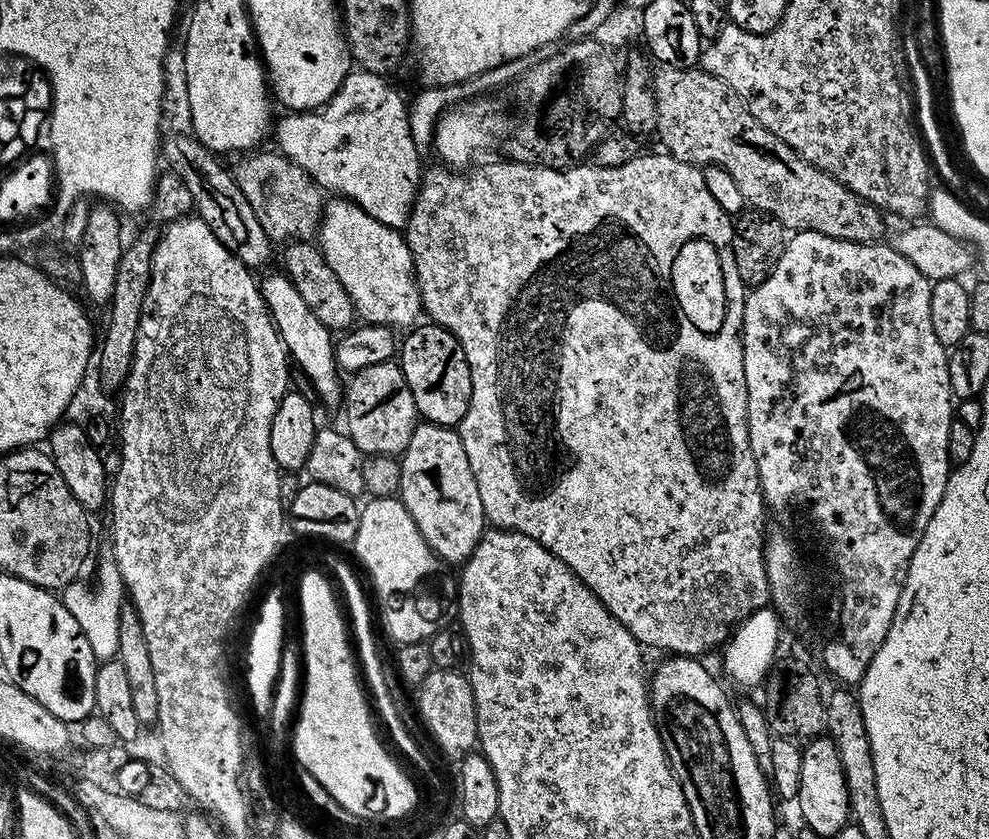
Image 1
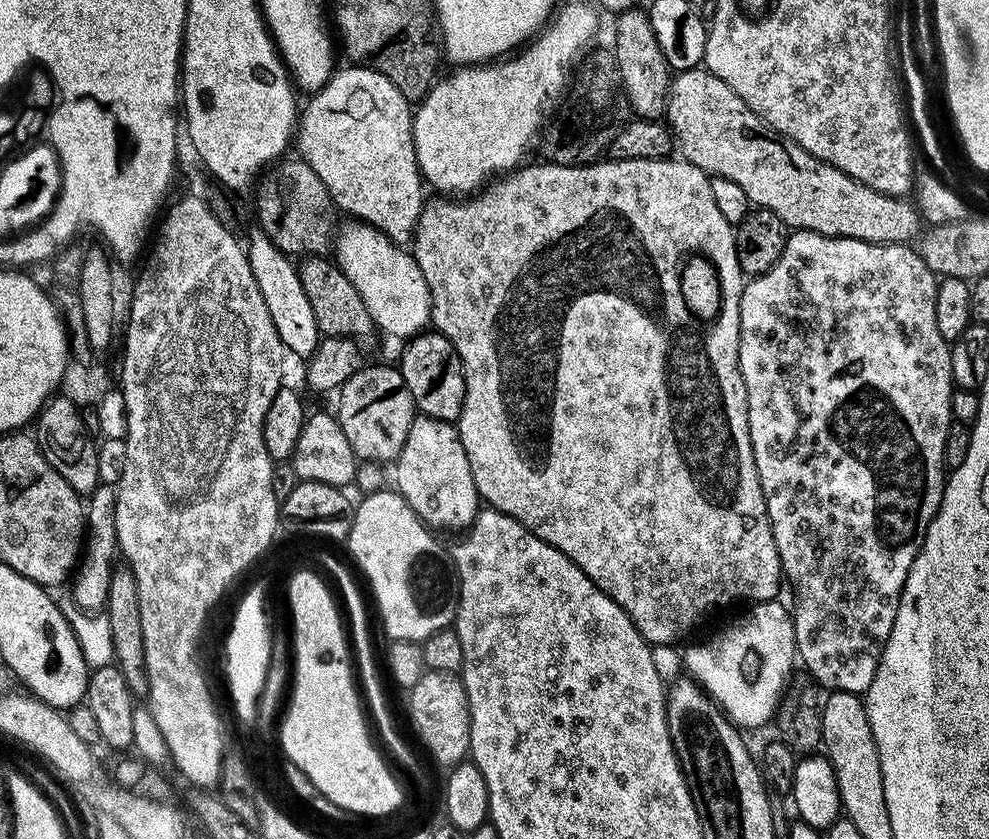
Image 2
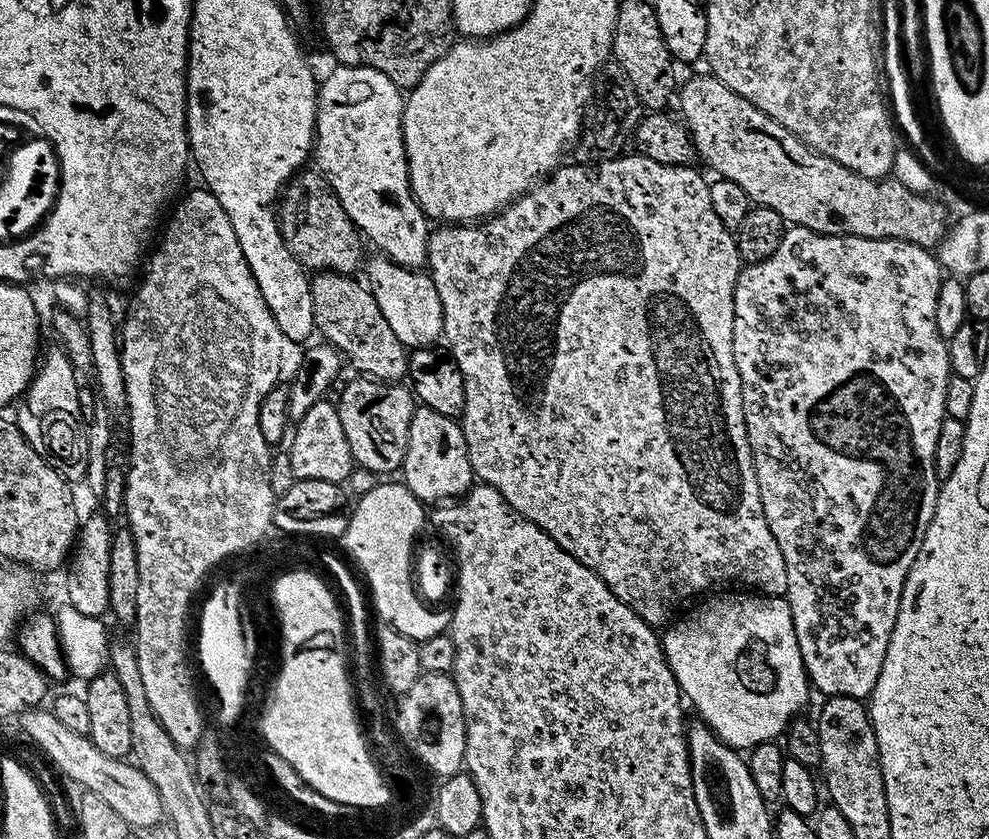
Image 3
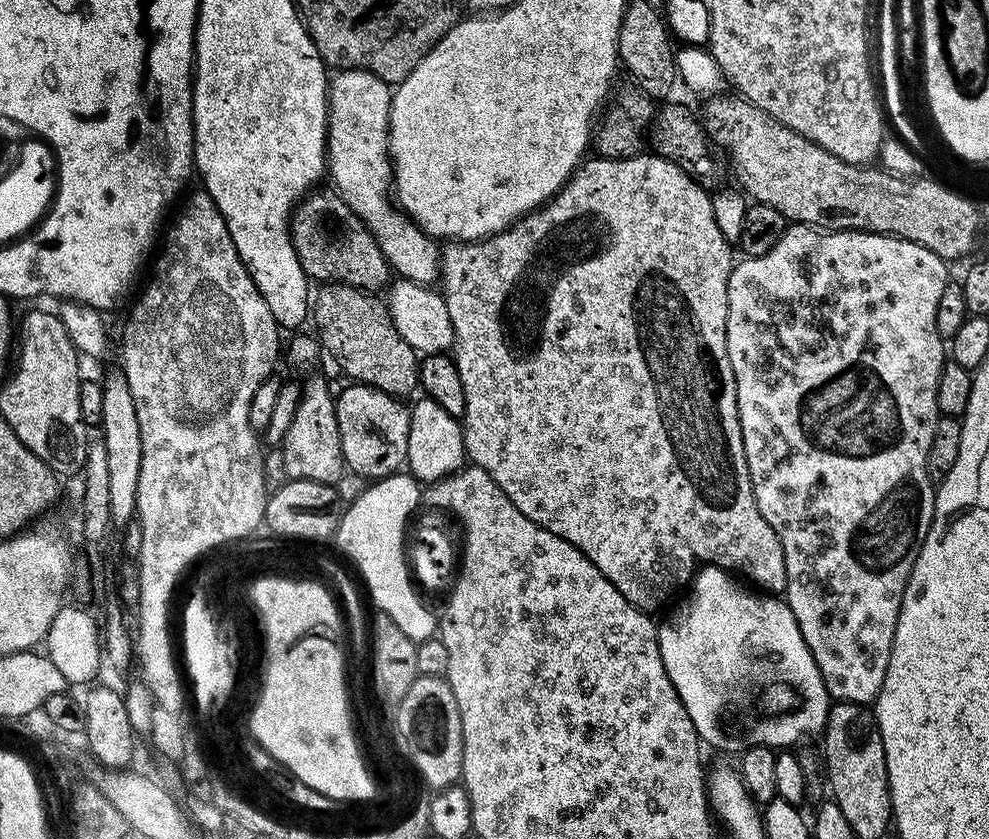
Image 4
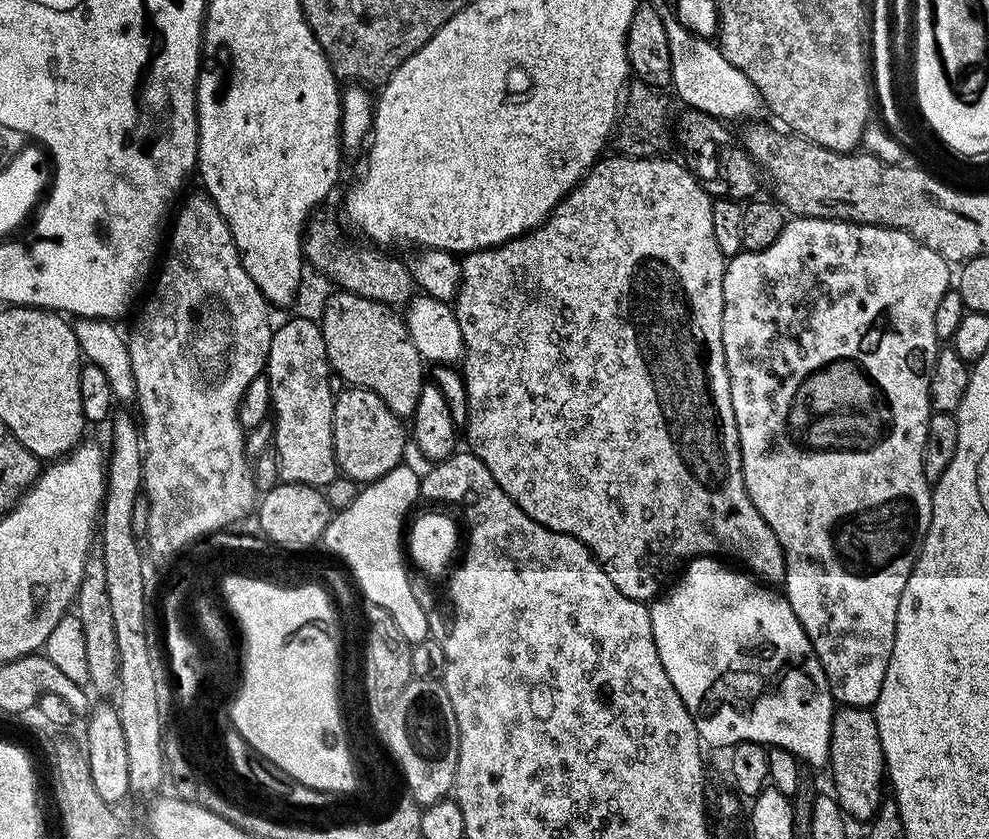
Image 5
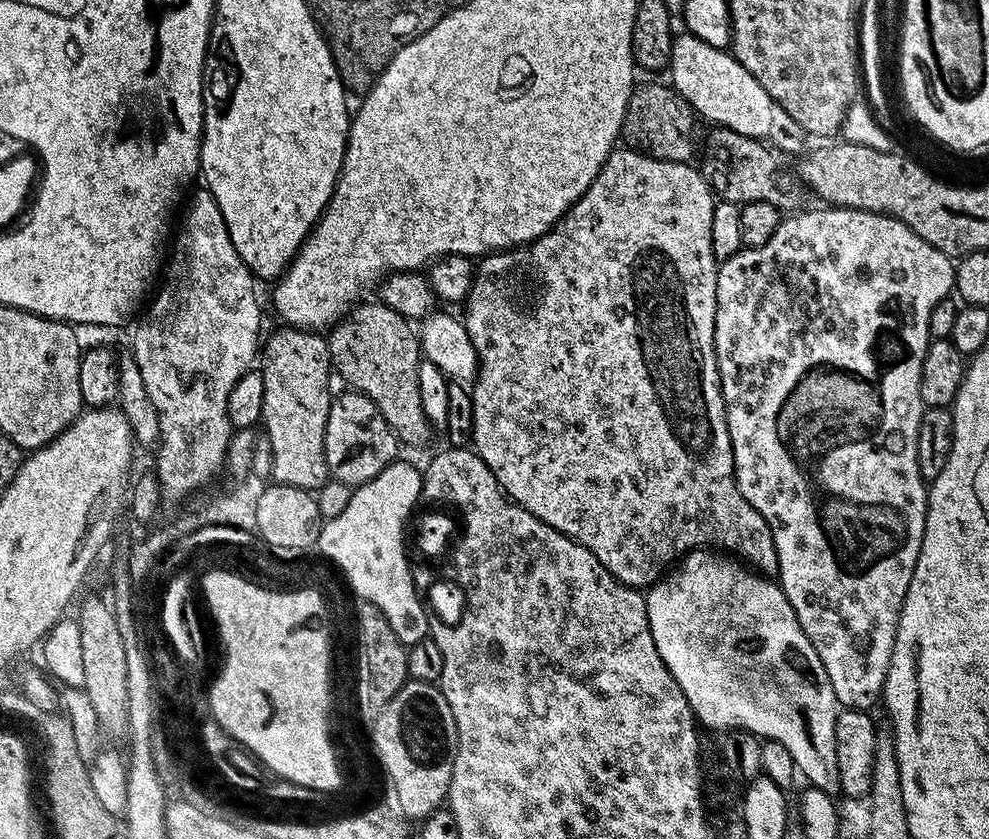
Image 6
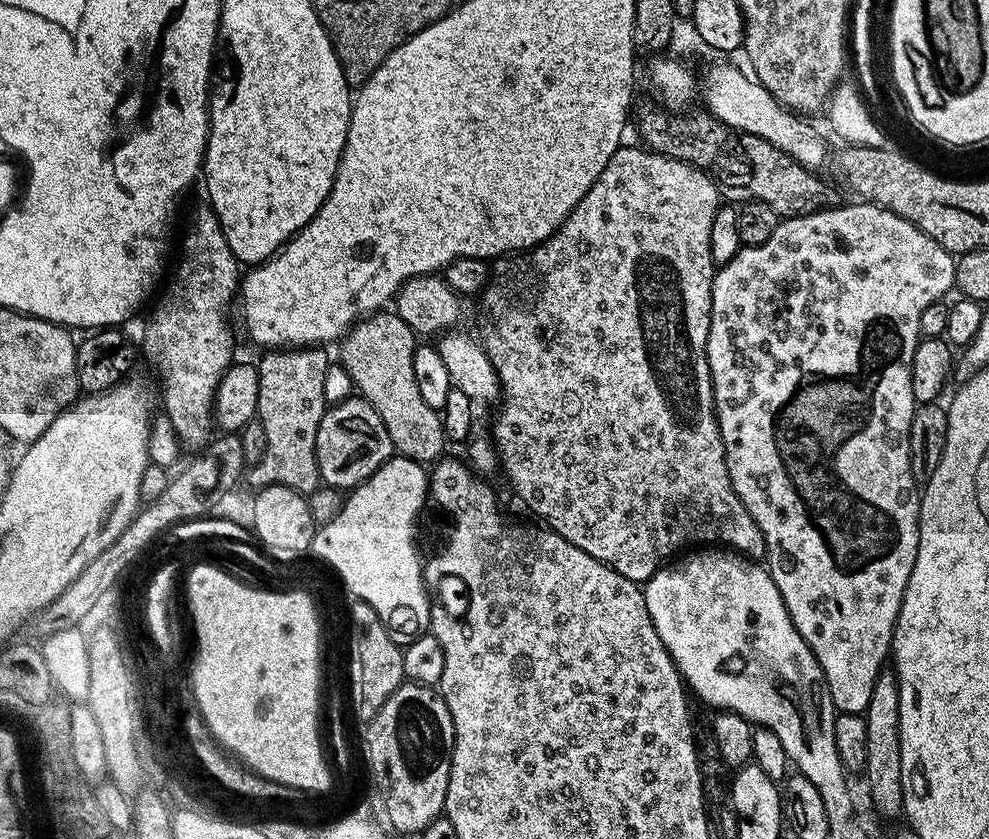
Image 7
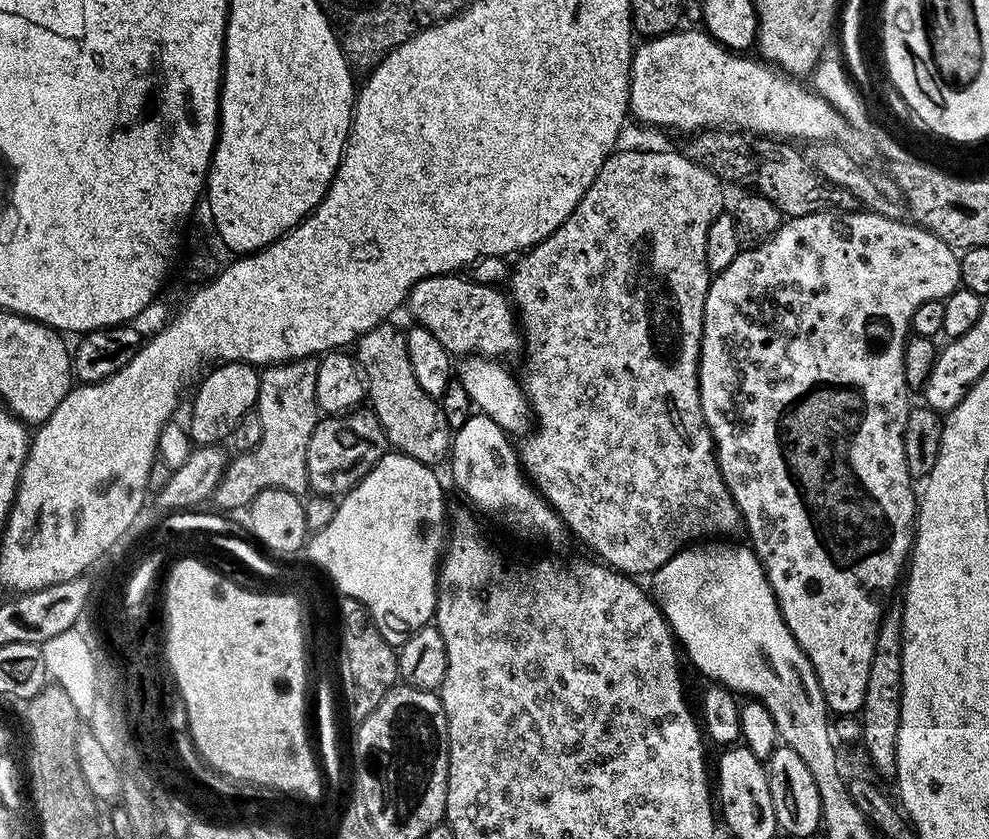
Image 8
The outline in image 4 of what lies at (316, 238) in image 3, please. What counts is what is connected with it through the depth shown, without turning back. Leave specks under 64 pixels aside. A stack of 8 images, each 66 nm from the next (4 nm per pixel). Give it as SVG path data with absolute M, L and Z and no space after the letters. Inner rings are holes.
M313 190L307 193L292 210L292 245L302 262L302 270L313 281L349 284L365 290L380 290L376 289L380 287L383 289L389 283L390 269L388 259L382 254L378 242L372 237L367 226L352 213L348 203L340 195L332 190L320 191Z

